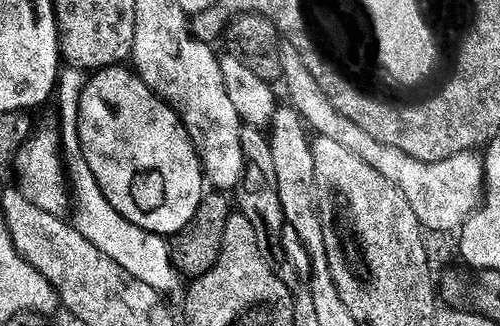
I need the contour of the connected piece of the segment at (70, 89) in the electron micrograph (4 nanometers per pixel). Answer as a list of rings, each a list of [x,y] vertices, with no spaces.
[[[67,66],[62,69],[57,85],[59,112],[63,115],[62,158],[65,161],[66,175],[69,177],[70,191],[73,193],[75,229],[85,234],[85,238],[89,238],[89,242],[93,242],[93,246],[97,246],[101,254],[109,254],[109,258],[113,258],[113,262],[117,262],[121,270],[153,286],[159,292],[170,293],[171,283],[177,279],[177,273],[171,267],[168,241],[157,233],[126,220],[105,198],[93,170],[89,170],[89,162],[85,162],[85,154],[79,145],[79,95],[83,92],[84,83],[84,73]]]

